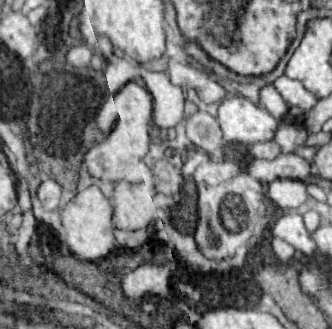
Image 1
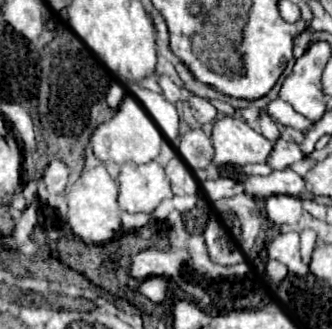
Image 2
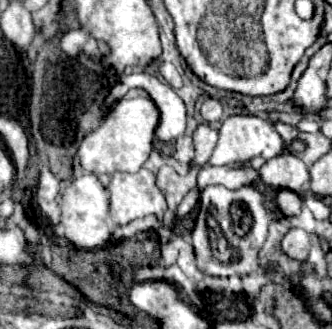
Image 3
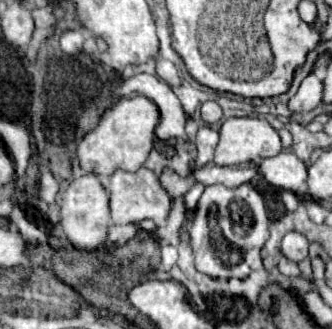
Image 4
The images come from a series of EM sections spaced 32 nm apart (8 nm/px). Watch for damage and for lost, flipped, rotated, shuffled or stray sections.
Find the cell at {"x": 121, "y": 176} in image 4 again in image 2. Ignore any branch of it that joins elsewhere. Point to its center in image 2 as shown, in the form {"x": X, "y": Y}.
{"x": 142, "y": 186}

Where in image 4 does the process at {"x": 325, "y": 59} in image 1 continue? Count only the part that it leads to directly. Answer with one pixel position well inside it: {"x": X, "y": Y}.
{"x": 310, "y": 96}

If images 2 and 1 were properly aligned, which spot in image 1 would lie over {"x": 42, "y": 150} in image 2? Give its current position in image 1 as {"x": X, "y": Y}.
{"x": 35, "y": 170}

